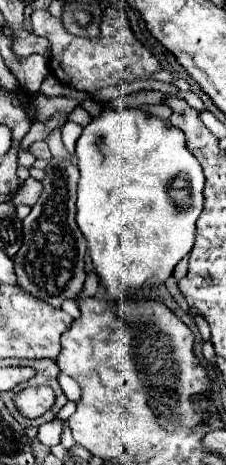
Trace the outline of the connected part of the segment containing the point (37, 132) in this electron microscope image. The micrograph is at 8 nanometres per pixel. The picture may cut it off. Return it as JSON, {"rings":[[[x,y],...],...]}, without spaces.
{"rings":[[[57,113],[46,125],[42,124],[38,120],[35,120],[28,133],[21,141],[20,148],[23,150],[29,150],[31,143],[35,141],[42,141],[48,138],[48,134],[53,131],[59,124],[68,120],[68,115],[63,113]]]}

